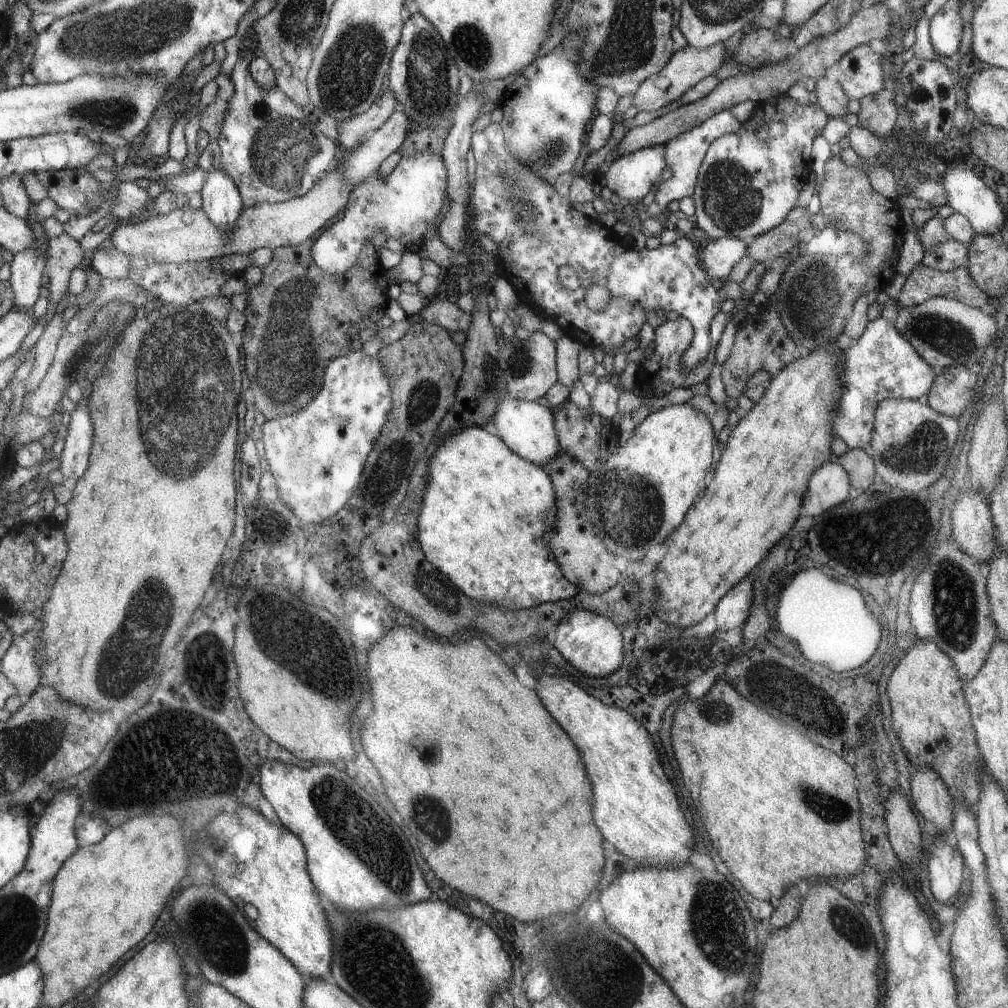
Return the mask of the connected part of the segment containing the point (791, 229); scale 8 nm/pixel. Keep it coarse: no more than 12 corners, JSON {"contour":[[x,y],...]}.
{"contour":[[797,206],[773,228],[754,236],[746,255],[769,264],[797,246],[811,228]]}

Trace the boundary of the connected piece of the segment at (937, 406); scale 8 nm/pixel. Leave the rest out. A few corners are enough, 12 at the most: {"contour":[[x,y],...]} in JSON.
{"contour":[[953,364],[936,370],[924,401],[957,419],[975,374]]}

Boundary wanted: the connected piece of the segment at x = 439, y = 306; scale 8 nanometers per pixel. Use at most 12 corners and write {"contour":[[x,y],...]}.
{"contour":[[431,299],[421,321],[467,332],[471,315],[446,299]]}

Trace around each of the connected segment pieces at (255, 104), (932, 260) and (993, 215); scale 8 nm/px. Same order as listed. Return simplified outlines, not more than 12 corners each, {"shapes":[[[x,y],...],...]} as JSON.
{"shapes":[[[247,33],[216,137],[244,208],[304,195],[335,144],[248,71]],[[949,238],[919,264],[945,272],[965,264],[966,246]],[[949,166],[947,206],[977,234],[1003,224],[997,196],[969,170]]]}

